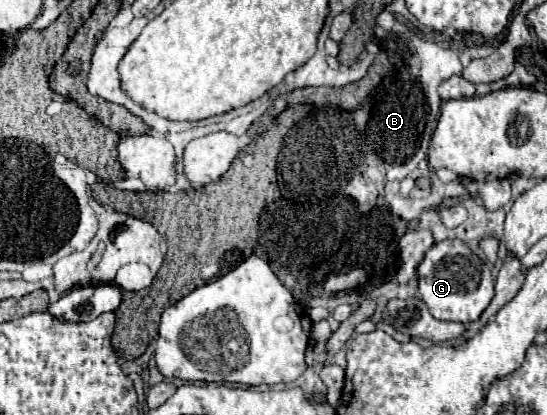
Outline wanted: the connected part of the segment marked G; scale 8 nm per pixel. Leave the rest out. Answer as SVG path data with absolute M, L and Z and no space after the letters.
M458 239L432 245L418 265L420 299L428 305L432 317L442 321L460 321L464 325L478 321L494 297L494 283L490 269Z

